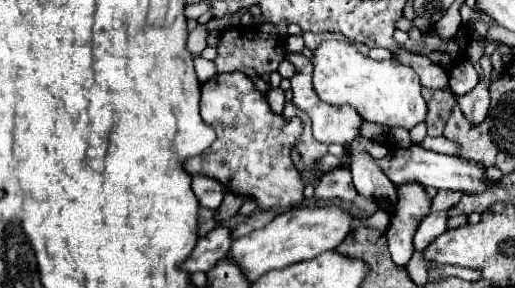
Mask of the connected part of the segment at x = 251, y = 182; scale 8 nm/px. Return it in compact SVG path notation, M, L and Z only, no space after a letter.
M238 70L212 76L200 84L200 92L200 114L206 124L214 126L216 140L200 156L188 158L184 170L188 174L204 174L220 180L232 192L256 200L262 210L300 206L304 200L304 184L292 164L290 148L302 134L302 122L298 118L284 120L272 114L264 94Z

